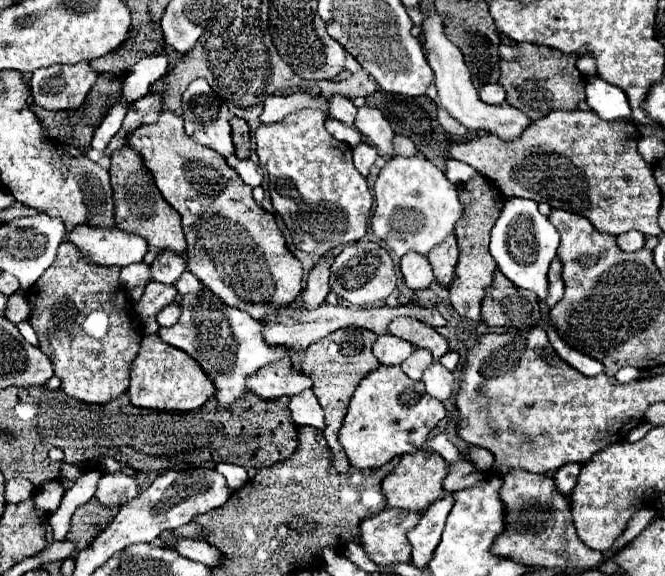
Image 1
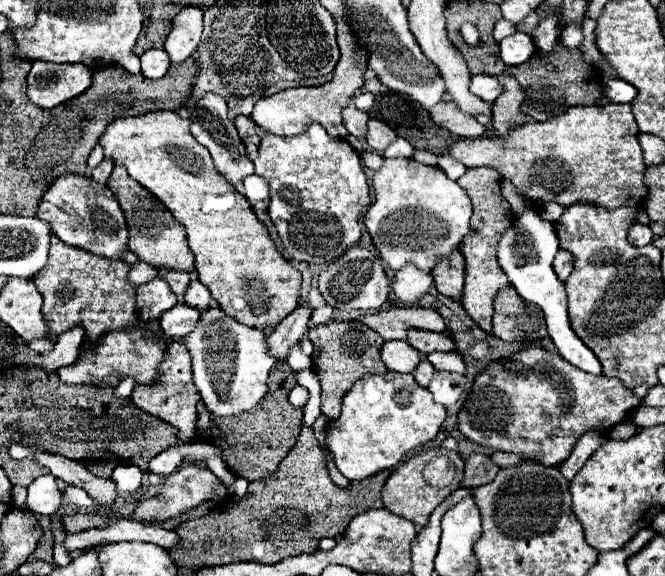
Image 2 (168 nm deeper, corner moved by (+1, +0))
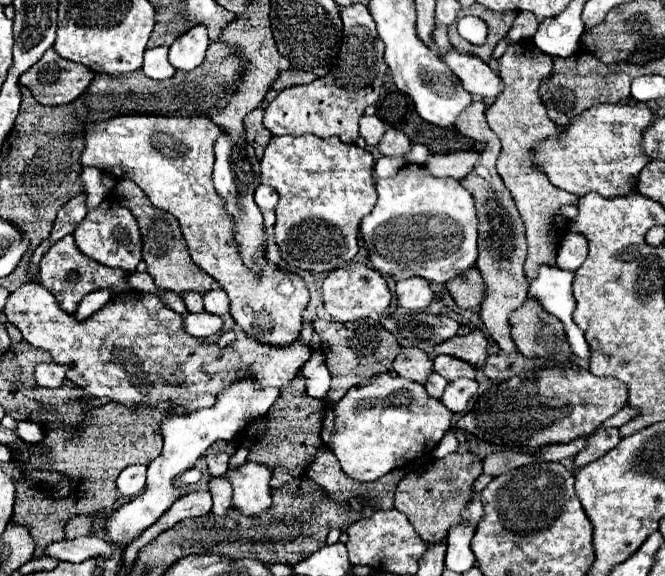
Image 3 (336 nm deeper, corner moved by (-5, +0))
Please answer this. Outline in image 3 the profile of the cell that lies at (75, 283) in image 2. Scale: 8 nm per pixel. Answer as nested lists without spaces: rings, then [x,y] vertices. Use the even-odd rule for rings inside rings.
[[[70,234],[60,238],[58,242],[54,242],[54,246],[44,254],[44,258],[40,262],[40,274],[38,274],[40,284],[54,294],[60,308],[68,314],[76,312],[76,308],[78,308],[78,304],[82,302],[84,296],[88,296],[90,292],[96,292],[100,288],[110,288],[112,296],[132,292],[132,288],[128,284],[128,278],[130,278],[130,272],[118,270],[118,268],[108,268],[108,266],[88,258],[86,254],[82,254],[78,250],[78,246],[74,244],[74,238]]]

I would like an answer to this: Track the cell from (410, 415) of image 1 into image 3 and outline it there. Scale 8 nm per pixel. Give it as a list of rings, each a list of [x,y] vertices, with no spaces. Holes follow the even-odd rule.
[[[378,374],[364,382],[362,386],[354,386],[346,392],[346,396],[336,404],[326,404],[322,440],[340,460],[342,470],[358,482],[372,482],[382,478],[384,474],[412,462],[414,458],[432,452],[446,430],[450,428],[452,412],[436,398],[432,398],[426,388],[412,380],[402,380],[400,376]]]

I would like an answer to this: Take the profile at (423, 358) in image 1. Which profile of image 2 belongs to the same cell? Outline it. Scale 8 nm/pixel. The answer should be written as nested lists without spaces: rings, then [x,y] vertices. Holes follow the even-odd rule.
[[[422,360],[422,364],[418,364],[418,368],[412,374],[414,374],[414,378],[416,378],[416,382],[420,386],[428,386],[430,380],[432,380],[432,376],[434,376],[434,372],[436,372],[434,366],[428,360]]]

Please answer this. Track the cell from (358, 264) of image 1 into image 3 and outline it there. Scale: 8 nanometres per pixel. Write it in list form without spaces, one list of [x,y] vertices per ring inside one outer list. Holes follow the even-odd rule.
[[[350,262],[344,268],[330,272],[322,284],[322,292],[326,312],[336,322],[355,322],[367,318],[378,321],[392,300],[390,288],[386,280],[380,276],[380,272],[362,262]]]

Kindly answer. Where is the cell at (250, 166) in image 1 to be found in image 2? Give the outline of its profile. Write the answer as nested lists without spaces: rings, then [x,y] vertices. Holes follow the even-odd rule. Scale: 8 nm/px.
[[[246,176],[244,178],[244,196],[250,204],[256,204],[258,200],[266,200],[268,198],[268,182],[262,176]]]

